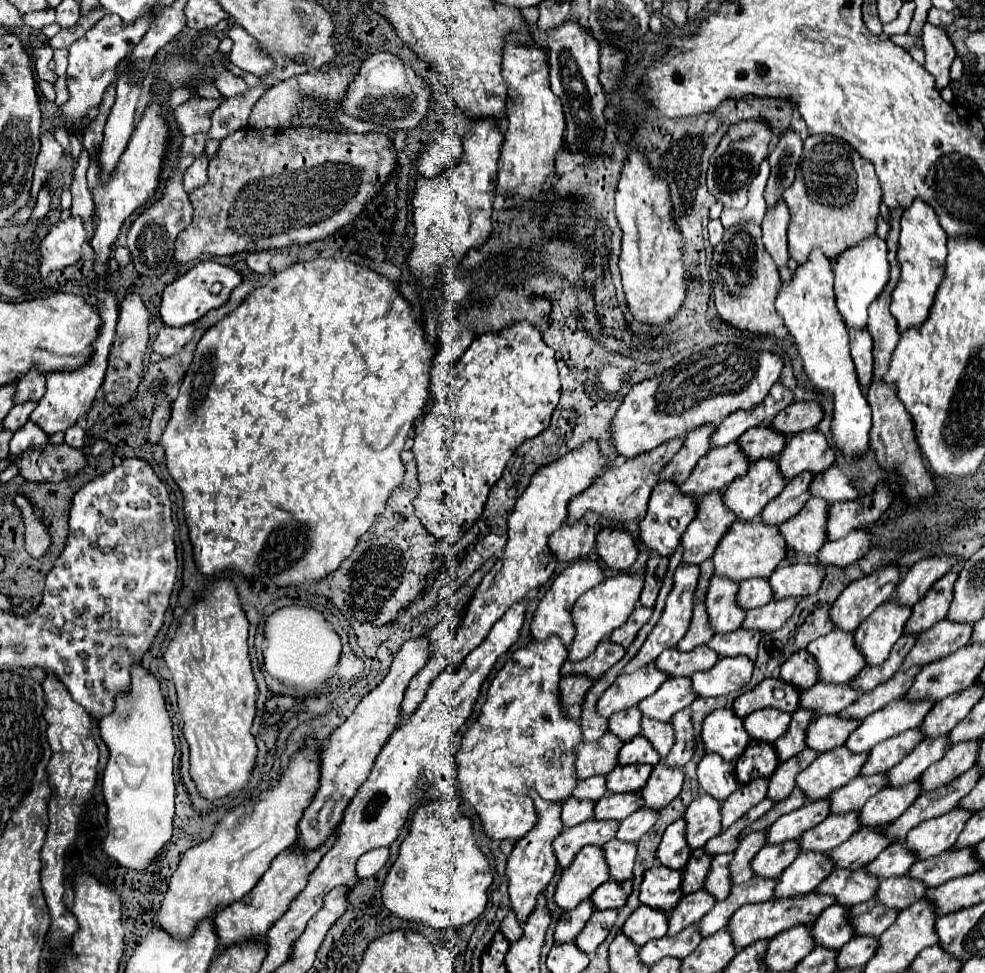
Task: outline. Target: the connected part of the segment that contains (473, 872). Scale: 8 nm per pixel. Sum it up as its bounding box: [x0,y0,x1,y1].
[382,800,494,930]

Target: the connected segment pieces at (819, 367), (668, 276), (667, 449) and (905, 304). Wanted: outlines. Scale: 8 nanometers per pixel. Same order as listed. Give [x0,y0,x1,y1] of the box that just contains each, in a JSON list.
[[776,248,872,462],[616,152,686,324],[568,440,684,524],[890,198,946,330]]

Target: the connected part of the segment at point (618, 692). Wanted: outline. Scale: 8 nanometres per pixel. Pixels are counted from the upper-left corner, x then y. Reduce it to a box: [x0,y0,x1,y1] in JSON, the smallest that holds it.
[596,664,668,718]

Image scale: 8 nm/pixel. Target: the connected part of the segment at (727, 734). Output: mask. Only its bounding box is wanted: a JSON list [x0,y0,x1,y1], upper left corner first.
[702,708,750,760]

